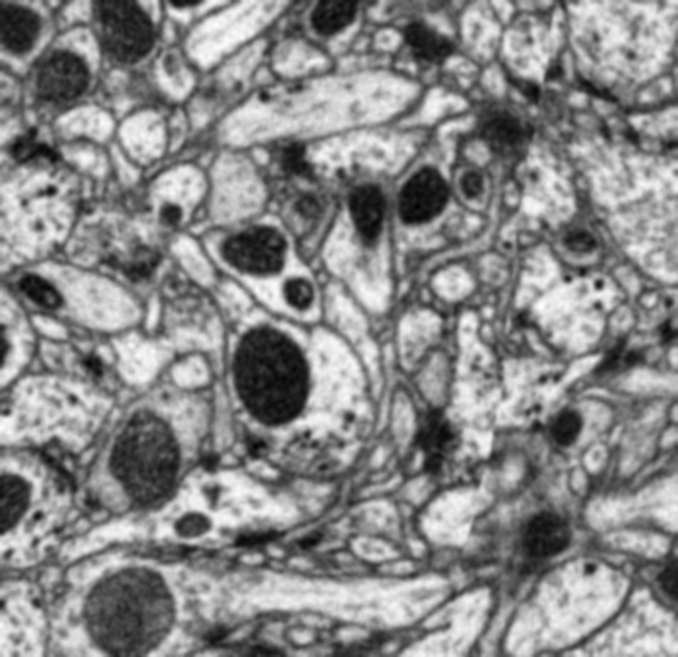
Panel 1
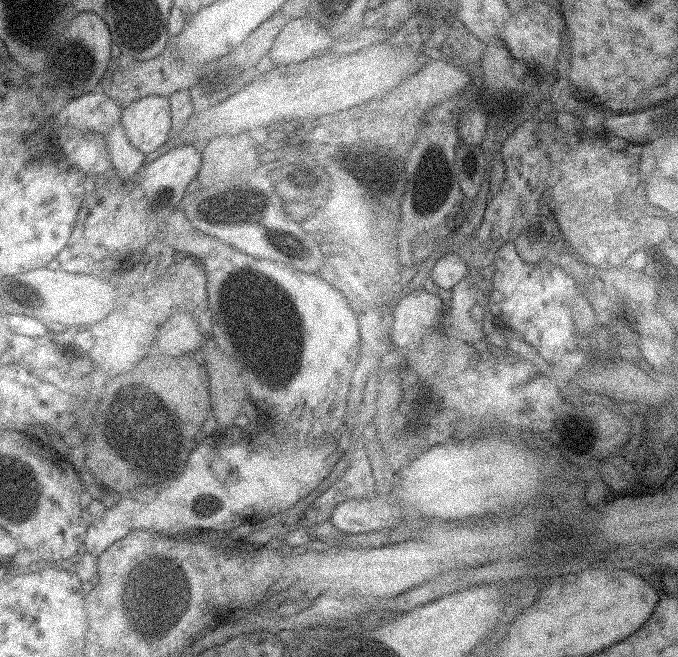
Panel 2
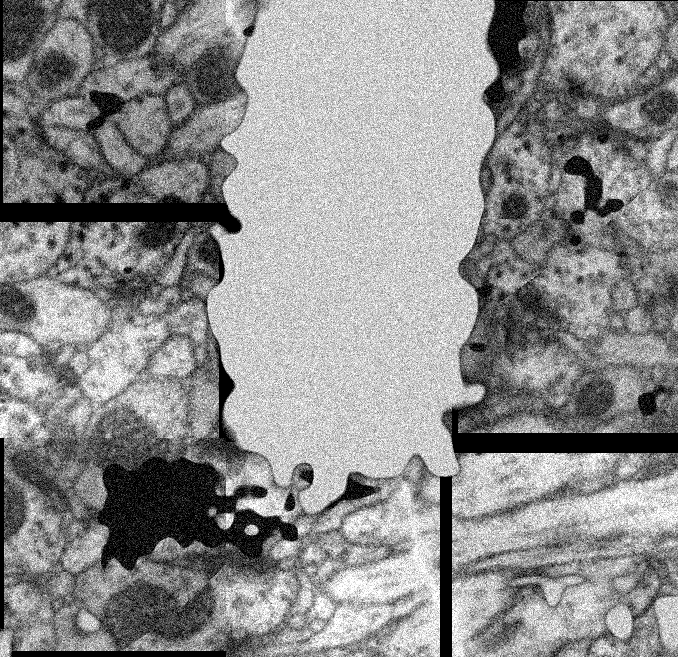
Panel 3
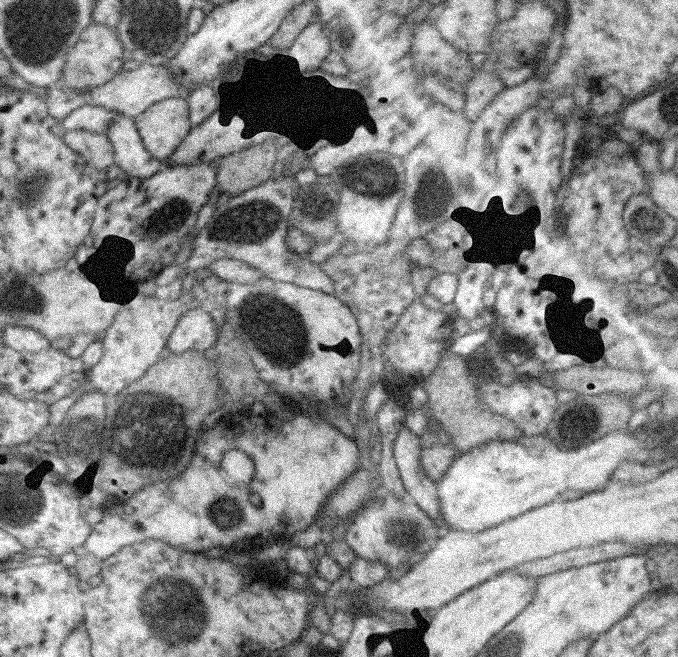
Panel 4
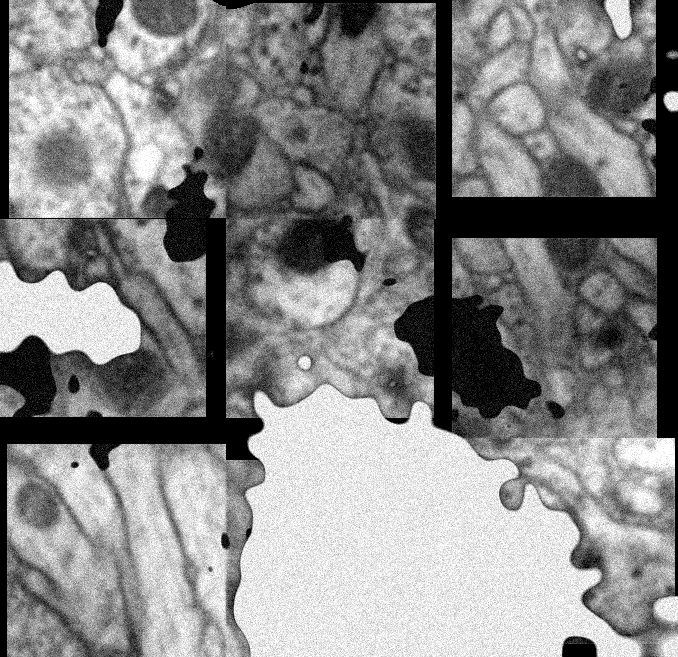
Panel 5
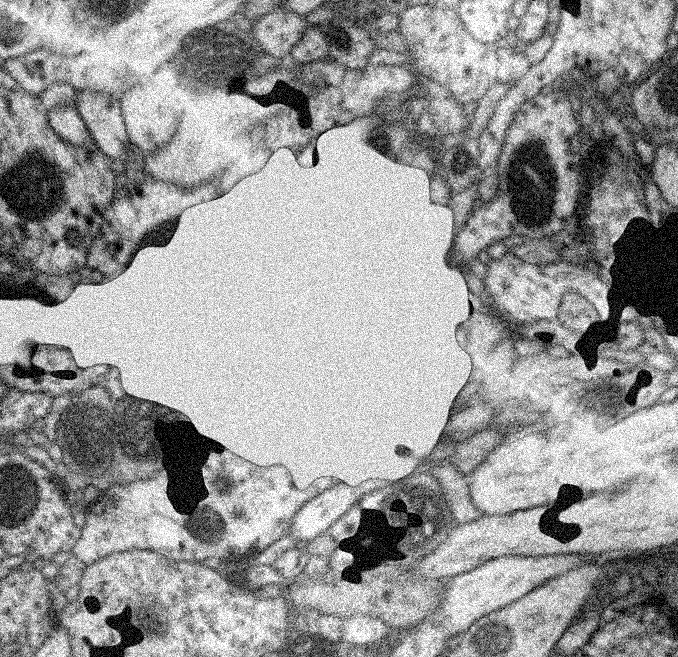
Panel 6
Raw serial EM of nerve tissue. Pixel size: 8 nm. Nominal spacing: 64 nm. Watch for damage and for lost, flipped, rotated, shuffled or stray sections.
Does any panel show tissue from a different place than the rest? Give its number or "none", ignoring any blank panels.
none

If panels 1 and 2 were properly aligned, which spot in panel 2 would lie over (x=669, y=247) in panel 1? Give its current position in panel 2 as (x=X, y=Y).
(x=602, y=231)

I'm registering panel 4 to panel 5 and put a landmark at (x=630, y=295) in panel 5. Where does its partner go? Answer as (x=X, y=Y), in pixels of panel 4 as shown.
(x=312, y=21)

